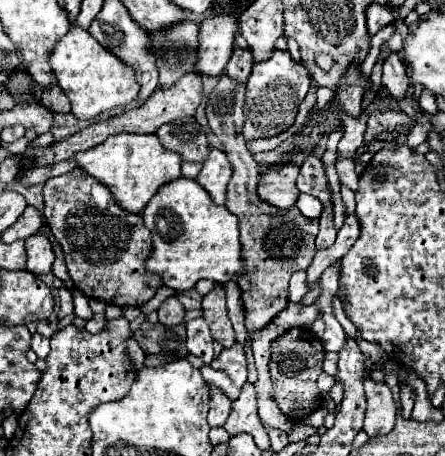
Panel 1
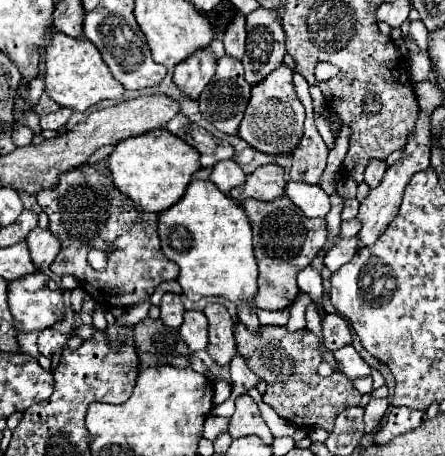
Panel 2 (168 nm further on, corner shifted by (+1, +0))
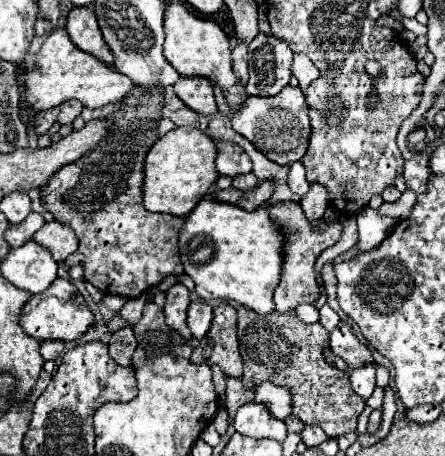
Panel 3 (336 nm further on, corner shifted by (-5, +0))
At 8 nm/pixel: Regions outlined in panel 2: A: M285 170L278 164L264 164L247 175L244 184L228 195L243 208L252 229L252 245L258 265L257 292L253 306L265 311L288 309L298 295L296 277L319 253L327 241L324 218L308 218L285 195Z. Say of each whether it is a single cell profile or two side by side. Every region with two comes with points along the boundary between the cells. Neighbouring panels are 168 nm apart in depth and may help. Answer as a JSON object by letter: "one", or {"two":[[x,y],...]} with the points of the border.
{"A":{"two":[[285,195],[272,201],[250,198],[238,202]]}}

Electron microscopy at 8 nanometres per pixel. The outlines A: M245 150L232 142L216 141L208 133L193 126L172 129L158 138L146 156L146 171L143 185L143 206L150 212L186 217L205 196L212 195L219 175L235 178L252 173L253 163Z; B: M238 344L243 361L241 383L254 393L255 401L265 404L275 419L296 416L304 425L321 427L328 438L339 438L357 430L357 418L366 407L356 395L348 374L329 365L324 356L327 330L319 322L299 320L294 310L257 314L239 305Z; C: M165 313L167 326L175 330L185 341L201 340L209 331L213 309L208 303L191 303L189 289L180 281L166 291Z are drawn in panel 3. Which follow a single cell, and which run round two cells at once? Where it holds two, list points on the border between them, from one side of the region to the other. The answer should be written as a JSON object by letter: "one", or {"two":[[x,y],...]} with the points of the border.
{"A":{"two":[[215,140],[217,153],[215,166],[220,174]]},"B":{"two":[[254,392],[266,380],[284,387],[291,394],[292,414]]},"C":{"two":[[190,302],[186,310],[185,321],[194,337]]}}

